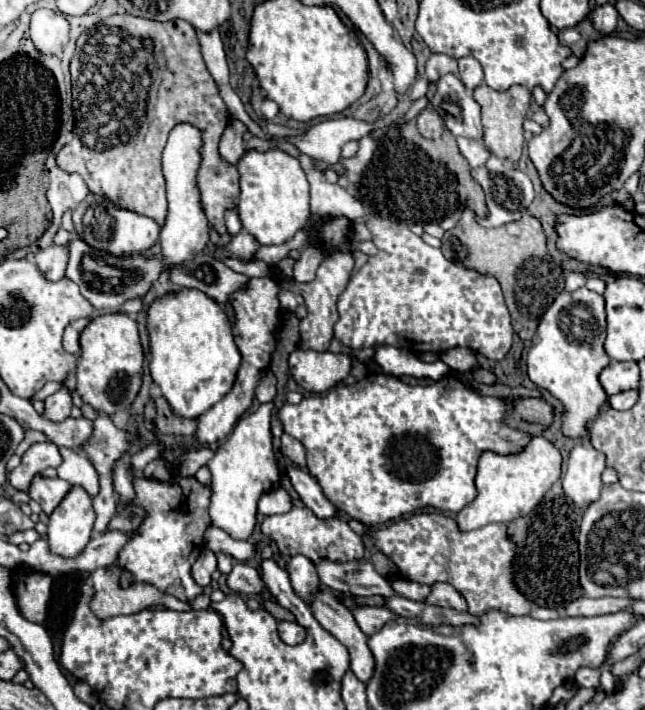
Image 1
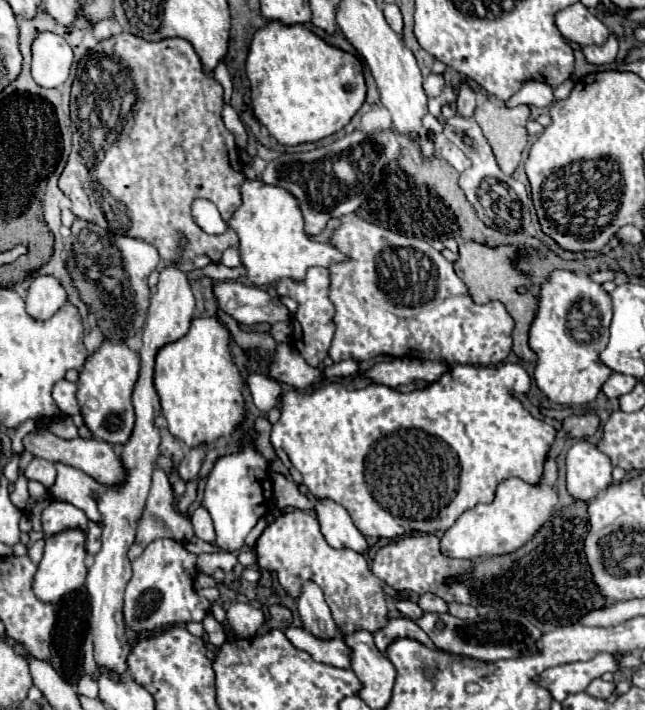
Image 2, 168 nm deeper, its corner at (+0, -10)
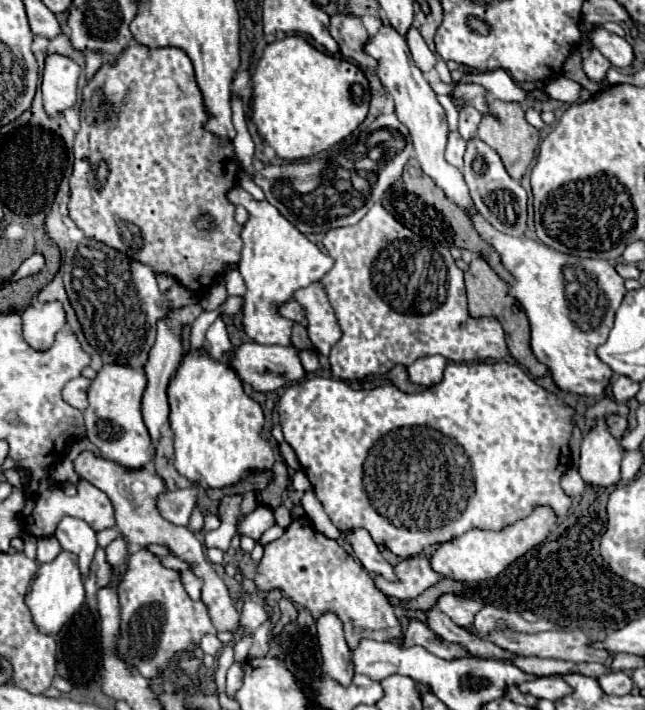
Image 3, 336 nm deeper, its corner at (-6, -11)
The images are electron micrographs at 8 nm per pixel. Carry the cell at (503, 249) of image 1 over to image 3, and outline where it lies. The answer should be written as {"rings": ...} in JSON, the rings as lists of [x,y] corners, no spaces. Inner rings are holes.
{"rings":[[[476,257],[472,263],[470,263],[470,269],[466,271],[466,291],[468,291],[468,309],[470,309],[470,315],[472,317],[484,317],[484,315],[496,315],[496,319],[500,319],[504,331],[506,331],[506,341],[508,341],[508,349],[512,353],[512,357],[522,365],[526,367],[532,375],[540,377],[546,373],[546,367],[534,357],[532,349],[530,349],[530,323],[528,323],[528,317],[524,315],[522,307],[518,305],[516,299],[512,299],[512,295],[508,295],[508,283],[504,279],[500,279],[492,267]]]}

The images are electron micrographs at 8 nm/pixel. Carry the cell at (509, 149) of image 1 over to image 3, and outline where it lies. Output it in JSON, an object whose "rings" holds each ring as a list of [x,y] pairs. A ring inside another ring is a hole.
{"rings":[[[490,101],[490,113],[482,117],[480,121],[480,127],[478,127],[478,137],[488,143],[500,157],[502,157],[502,163],[506,167],[506,171],[510,173],[512,179],[520,181],[522,175],[526,173],[528,165],[532,163],[534,159],[534,151],[538,147],[538,141],[540,141],[540,135],[538,135],[538,129],[534,129],[526,117],[524,117],[524,111],[518,103],[504,103],[504,101]]]}

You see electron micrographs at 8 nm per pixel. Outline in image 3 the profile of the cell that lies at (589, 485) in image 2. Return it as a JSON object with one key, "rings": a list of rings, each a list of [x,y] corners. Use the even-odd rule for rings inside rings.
{"rings":[[[604,419],[596,421],[596,427],[582,441],[580,475],[584,483],[596,487],[610,487],[620,481],[620,443],[608,433]]]}

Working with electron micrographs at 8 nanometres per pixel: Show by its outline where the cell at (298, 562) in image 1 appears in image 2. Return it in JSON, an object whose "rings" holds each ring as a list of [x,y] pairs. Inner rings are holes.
{"rings":[[[306,582],[298,598],[298,614],[304,622],[304,628],[320,640],[330,640],[338,634],[338,626],[332,620],[330,608],[324,602],[324,594],[314,582]]]}

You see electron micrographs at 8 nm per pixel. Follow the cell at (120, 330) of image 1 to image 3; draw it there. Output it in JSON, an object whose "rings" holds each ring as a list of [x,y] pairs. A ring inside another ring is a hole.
{"rings":[[[120,363],[104,365],[88,389],[88,409],[84,411],[86,437],[100,449],[100,455],[124,465],[128,469],[140,469],[150,461],[152,441],[142,423],[140,399],[146,387],[144,371],[124,367]]]}

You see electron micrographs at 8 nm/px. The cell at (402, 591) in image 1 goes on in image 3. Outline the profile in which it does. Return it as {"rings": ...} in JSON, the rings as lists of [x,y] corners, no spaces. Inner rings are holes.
{"rings":[[[442,595],[436,601],[436,609],[440,609],[442,613],[446,613],[460,627],[472,625],[474,615],[476,615],[476,611],[480,607],[482,607],[482,603],[472,601],[472,599],[464,599],[460,595]]]}

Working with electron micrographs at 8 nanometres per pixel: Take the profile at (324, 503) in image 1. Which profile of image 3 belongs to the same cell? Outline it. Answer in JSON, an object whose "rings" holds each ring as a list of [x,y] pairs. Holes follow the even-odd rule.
{"rings":[[[352,529],[352,531],[346,531],[342,535],[344,535],[344,541],[352,547],[354,555],[360,559],[360,563],[364,565],[366,571],[384,575],[386,579],[396,579],[392,565],[380,555],[380,551],[378,551],[376,543],[372,541],[372,537],[368,535],[368,531]]]}

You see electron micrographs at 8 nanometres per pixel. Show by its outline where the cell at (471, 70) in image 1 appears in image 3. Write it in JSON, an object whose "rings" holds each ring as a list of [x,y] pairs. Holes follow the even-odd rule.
{"rings":[[[462,107],[460,109],[460,125],[458,125],[458,131],[460,131],[460,135],[466,141],[472,139],[472,137],[476,137],[476,129],[478,129],[480,119],[482,119],[482,115],[474,107]]]}

